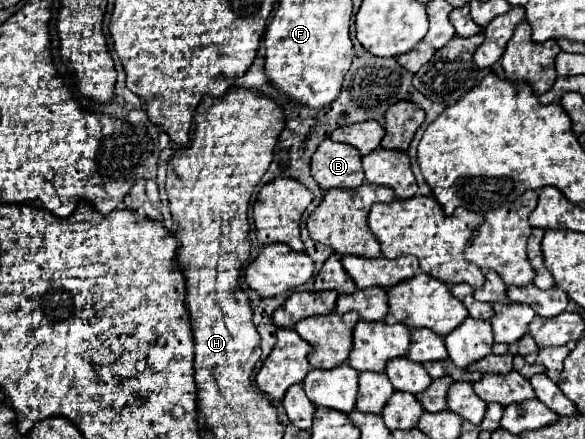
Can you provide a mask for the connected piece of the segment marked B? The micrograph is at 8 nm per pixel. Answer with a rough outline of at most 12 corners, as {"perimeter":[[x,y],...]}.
{"perimeter":[[324,139],[310,161],[320,189],[364,181],[358,149]]}

